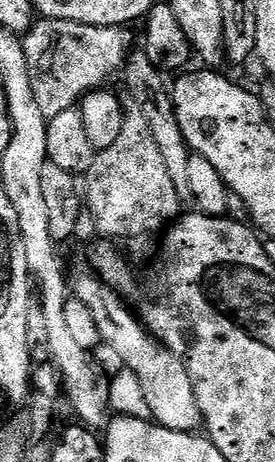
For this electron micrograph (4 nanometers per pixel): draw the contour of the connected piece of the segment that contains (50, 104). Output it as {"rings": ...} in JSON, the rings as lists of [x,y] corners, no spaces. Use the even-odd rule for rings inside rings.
{"rings":[[[37,18],[36,24],[22,38],[26,53],[26,69],[30,69],[30,89],[34,91],[34,98],[42,117],[53,119],[58,117],[58,113],[73,110],[89,91],[103,88],[107,84],[104,82],[111,75],[119,76],[133,50],[132,35],[128,31],[131,30],[127,26],[95,27],[79,24],[74,20]]]}

